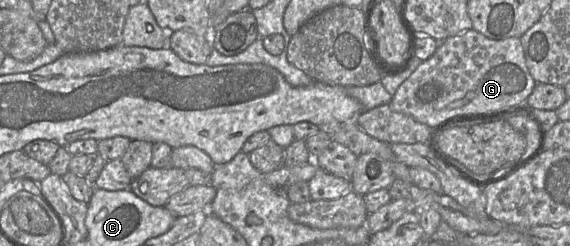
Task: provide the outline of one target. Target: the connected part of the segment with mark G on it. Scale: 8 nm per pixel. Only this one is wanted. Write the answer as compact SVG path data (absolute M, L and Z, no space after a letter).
M472 28L439 41L435 53L398 87L389 106L432 126L457 115L491 113L524 105L535 86L520 37L494 40Z

